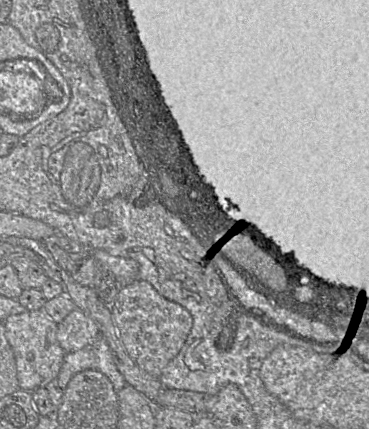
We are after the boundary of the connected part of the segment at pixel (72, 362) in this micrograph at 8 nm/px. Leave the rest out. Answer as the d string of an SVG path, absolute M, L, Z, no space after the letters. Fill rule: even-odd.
M100 335L81 350L66 353L58 375L58 383L65 390L71 379L85 370L95 370L104 374L118 393L127 384L118 370L107 340Z

